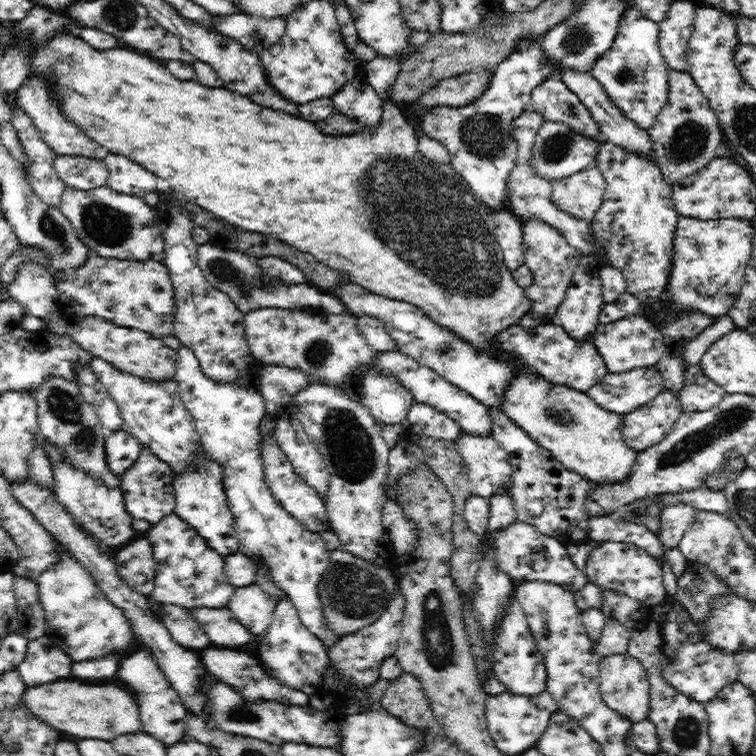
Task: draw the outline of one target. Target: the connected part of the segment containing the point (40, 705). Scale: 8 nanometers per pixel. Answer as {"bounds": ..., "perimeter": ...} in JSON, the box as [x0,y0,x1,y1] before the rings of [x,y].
{"bounds":[21,682,141,741],"perimeter":[[[50,682],[44,686],[28,687],[21,701],[34,716],[44,720],[59,732],[76,739],[114,741],[122,734],[135,734],[141,730],[138,700],[122,686],[90,686],[82,682]]]}

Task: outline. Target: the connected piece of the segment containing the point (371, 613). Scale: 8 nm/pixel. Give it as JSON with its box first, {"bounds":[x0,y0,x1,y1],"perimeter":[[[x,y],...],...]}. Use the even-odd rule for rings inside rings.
{"bounds":[319,549,396,637],"perimeter":[[[344,549],[331,552],[328,568],[319,585],[326,629],[342,637],[376,622],[387,609],[392,586],[396,584],[392,572],[392,570],[364,562]]]}

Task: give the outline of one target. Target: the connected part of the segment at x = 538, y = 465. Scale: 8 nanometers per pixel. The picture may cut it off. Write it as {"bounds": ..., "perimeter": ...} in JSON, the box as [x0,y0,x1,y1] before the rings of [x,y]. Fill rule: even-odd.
{"bounds":[489,407,677,598],"perimeter":[[[489,407],[491,434],[498,445],[508,452],[508,460],[512,465],[512,485],[509,490],[516,511],[516,520],[534,525],[546,536],[558,539],[558,542],[568,545],[582,545],[594,542],[630,542],[642,550],[649,551],[654,558],[660,559],[664,570],[664,586],[668,598],[674,598],[677,589],[677,578],[674,576],[670,563],[665,556],[667,548],[653,532],[639,522],[632,523],[622,517],[622,512],[616,510],[605,516],[586,517],[586,494],[592,484],[582,475],[566,468],[559,460],[542,448],[533,438],[530,438],[514,423],[500,407]]]}

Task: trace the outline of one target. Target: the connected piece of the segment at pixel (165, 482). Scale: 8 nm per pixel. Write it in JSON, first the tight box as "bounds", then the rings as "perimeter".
{"bounds":[119,447,175,525],"perimeter":[[[143,447],[138,460],[121,477],[119,489],[125,498],[125,507],[129,515],[136,520],[147,520],[152,525],[160,522],[164,516],[172,514],[175,506],[175,490],[170,467],[162,462],[150,450]]]}

